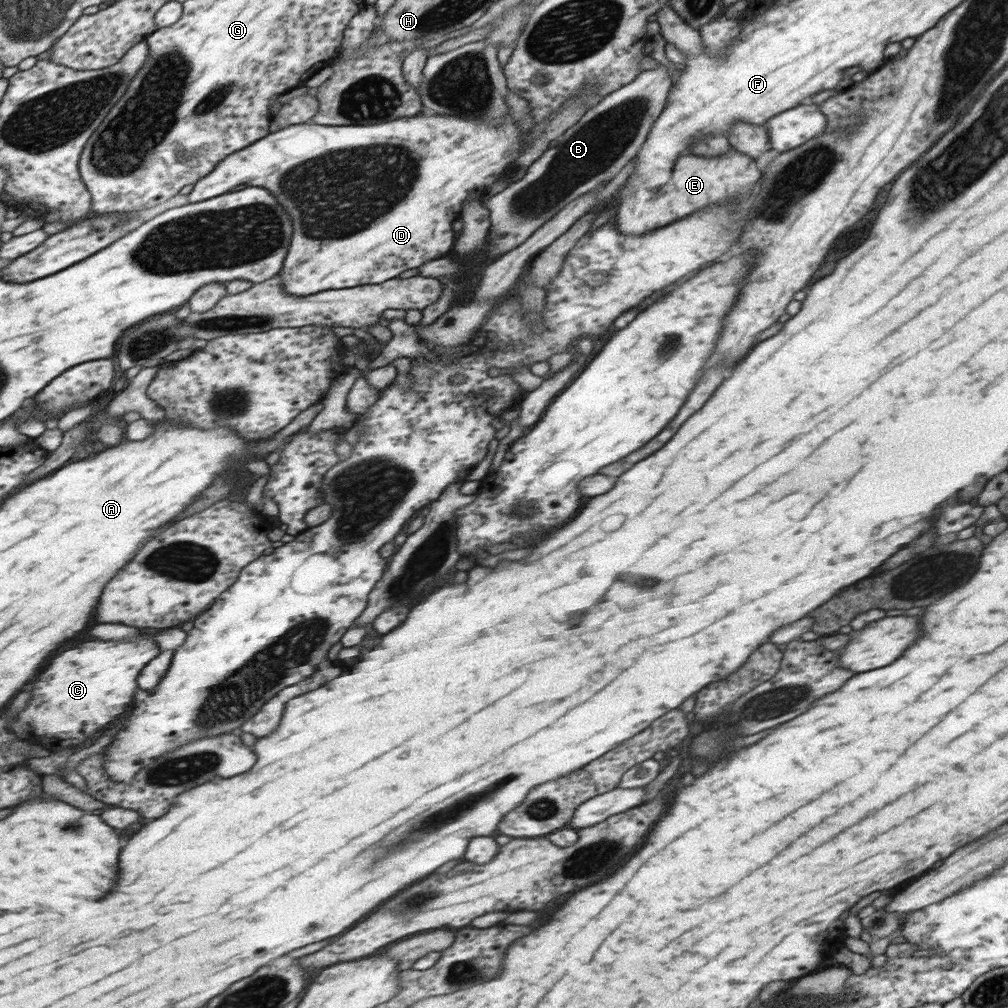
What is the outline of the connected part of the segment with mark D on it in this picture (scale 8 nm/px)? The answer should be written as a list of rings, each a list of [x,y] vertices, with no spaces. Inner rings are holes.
[[[413,116],[409,120],[393,120],[393,122],[385,122],[385,124],[367,124],[367,126],[325,126],[323,124],[294,124],[278,130],[277,134],[269,134],[256,143],[249,145],[243,152],[235,152],[229,155],[229,160],[223,159],[221,168],[217,168],[217,172],[211,172],[209,176],[205,176],[205,180],[199,180],[199,184],[188,194],[188,203],[197,204],[205,200],[211,200],[233,191],[238,191],[241,184],[245,186],[263,186],[271,190],[281,204],[285,204],[285,208],[289,208],[289,212],[293,212],[293,224],[297,224],[295,228],[295,236],[293,236],[293,248],[289,250],[289,260],[285,262],[285,272],[281,272],[283,280],[285,280],[285,292],[295,294],[295,296],[311,296],[311,294],[319,294],[323,290],[335,290],[335,288],[353,288],[359,284],[381,284],[385,280],[397,277],[403,270],[409,268],[417,268],[419,264],[431,260],[431,258],[439,258],[443,252],[447,252],[453,244],[453,232],[451,232],[451,222],[453,218],[457,218],[457,206],[465,202],[467,196],[473,195],[473,186],[477,192],[486,192],[489,184],[495,180],[495,176],[517,156],[521,155],[523,144],[519,144],[519,140],[523,138],[523,134],[519,132],[519,128],[515,124],[511,124],[509,116],[503,124],[493,126],[493,124],[485,124],[479,120],[463,120],[463,118],[453,118],[453,116]]]

